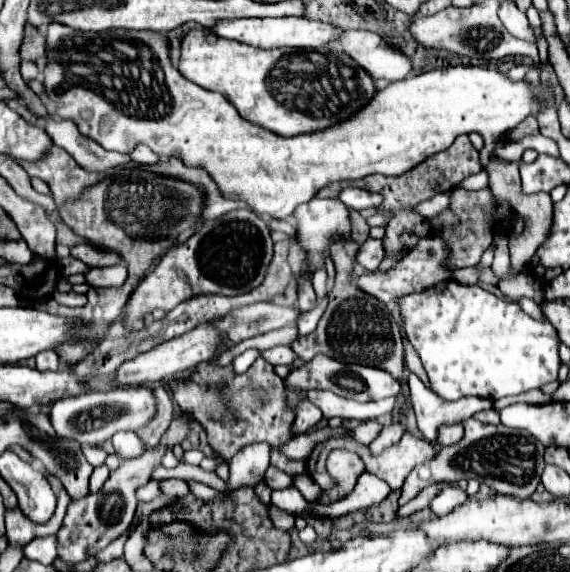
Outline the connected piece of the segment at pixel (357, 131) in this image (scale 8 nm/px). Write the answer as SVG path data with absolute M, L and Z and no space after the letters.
M49 24L47 28L47 64L43 68L43 76L43 94L57 104L57 116L63 120L73 120L83 136L99 142L105 150L131 154L137 144L145 144L157 156L177 156L185 166L203 168L225 198L245 200L253 212L265 212L267 216L281 220L289 218L299 204L309 202L315 192L331 182L359 180L369 174L401 176L431 154L449 148L461 134L479 132L483 136L484 149L480 151L480 163L485 168L489 163L489 154L505 130L511 130L523 122L525 116L537 114L541 104L553 104L553 94L547 82L541 82L539 94L533 94L527 82L509 80L499 70L487 70L481 66L437 68L419 76L407 76L399 82L389 82L345 122L285 138L253 126L237 114L227 98L183 78L171 64L169 38L165 34L121 28L81 32L63 24Z

